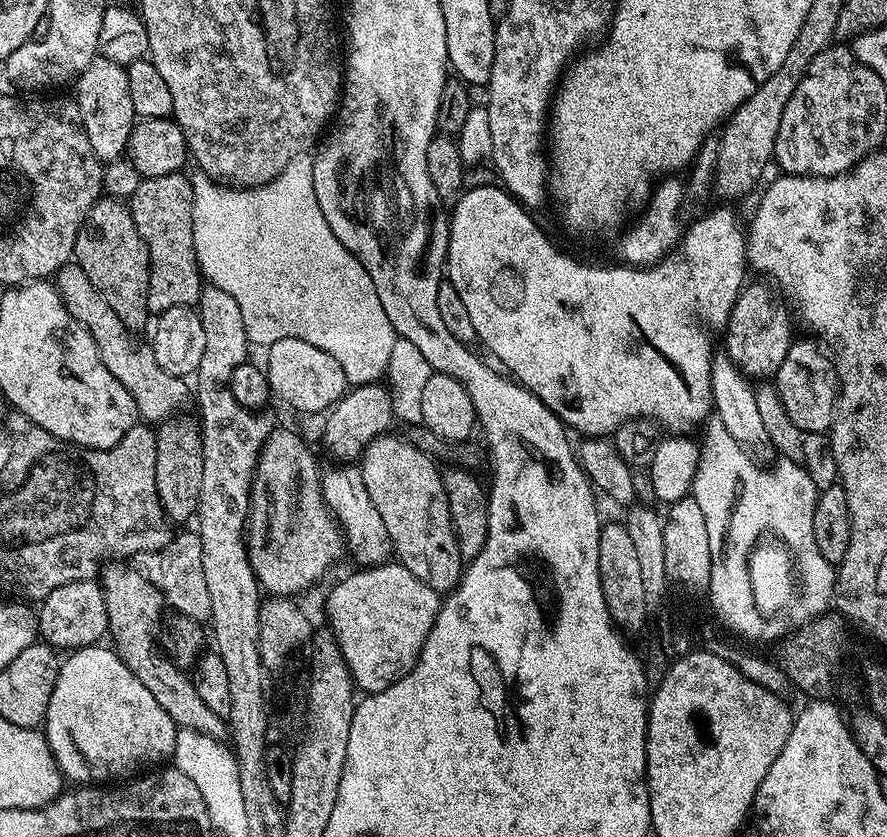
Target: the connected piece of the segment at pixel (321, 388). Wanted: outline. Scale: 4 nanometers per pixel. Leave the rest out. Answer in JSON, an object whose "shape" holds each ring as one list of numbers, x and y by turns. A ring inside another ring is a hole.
{"shape":[[282,338,267,347,264,369,273,395,290,407,312,414,323,413,332,407,347,391,348,383,342,366,334,356,296,338]]}

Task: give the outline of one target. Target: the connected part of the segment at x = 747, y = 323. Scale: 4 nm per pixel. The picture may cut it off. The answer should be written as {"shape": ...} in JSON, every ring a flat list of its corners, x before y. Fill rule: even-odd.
{"shape":[[767,283,751,284,740,289,740,297,734,302,728,327,722,332,723,351,749,381,764,382,775,377,778,366,782,366,782,358,786,358,790,350,794,340,794,316,789,305]]}

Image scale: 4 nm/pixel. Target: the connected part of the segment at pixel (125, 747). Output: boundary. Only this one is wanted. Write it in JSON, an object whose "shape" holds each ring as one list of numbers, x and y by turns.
{"shape":[[104,647,77,648,69,655,72,657,68,661,65,659,61,663,54,694,50,694,50,706,42,725,61,772,69,781,76,780,72,782,80,786,87,785,92,779,96,779,96,782,116,782,119,776,135,777,153,766,171,761,176,745,177,724,162,710,150,690,146,690,146,686,134,678,132,671,120,660,119,654,111,647]]}

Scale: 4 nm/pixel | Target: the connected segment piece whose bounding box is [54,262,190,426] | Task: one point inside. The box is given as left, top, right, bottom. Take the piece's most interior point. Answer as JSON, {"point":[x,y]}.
{"point":[158,396]}

